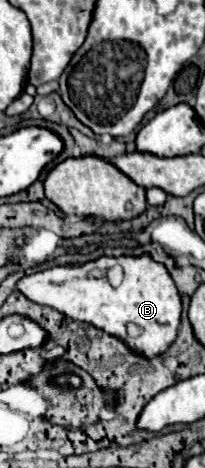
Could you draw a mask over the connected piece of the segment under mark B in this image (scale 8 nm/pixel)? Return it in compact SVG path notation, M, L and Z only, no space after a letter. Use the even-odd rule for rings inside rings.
M148 253L136 257L98 257L84 265L56 265L32 275L24 275L16 283L16 289L34 303L48 305L66 317L90 323L124 339L130 349L146 357L164 353L164 349L168 349L168 345L176 339L180 325L182 303L176 285L166 267L154 261ZM114 265L122 265L124 269L124 279L118 287L112 287L106 277L96 277L96 271L106 271Z

